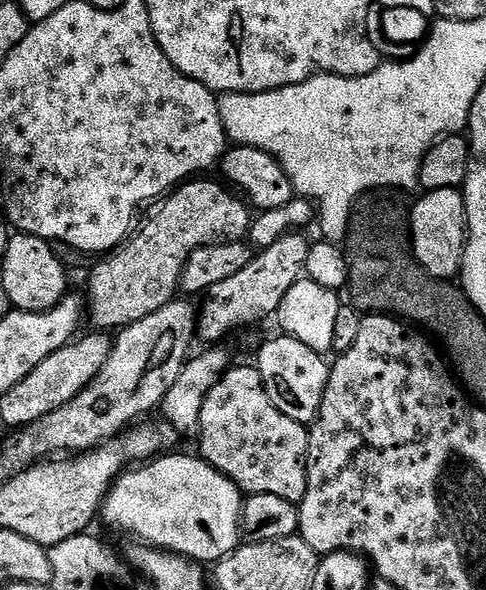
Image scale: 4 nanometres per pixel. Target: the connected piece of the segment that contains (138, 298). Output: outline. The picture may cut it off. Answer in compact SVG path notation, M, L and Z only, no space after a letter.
M206 177L183 182L165 200L167 203L143 225L142 231L135 230L126 242L119 243L113 251L99 258L102 260L91 269L90 284L86 287L86 295L84 294L88 319L98 326L95 328L121 329L136 321L144 321L148 313L156 313L156 309L164 309L164 305L174 302L180 291L178 278L182 275L182 266L193 251L217 243L236 243L249 236L252 211L247 200L235 194L229 186L218 183L209 183Z

